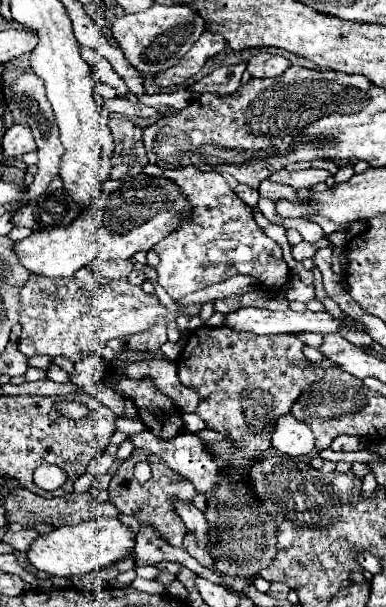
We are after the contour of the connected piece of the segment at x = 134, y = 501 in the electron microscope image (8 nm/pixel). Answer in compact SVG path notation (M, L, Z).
M117 478L111 480L109 484L109 502L113 502L113 506L123 512L123 514L133 514L139 518L139 522L143 524L151 524L157 528L157 532L173 546L181 546L183 538L185 538L185 524L181 520L181 516L175 512L173 502L175 500L185 500L185 502L193 502L193 498L197 496L193 484L187 478L181 478L181 482L169 482L169 478L163 480L151 480L149 484L139 484L139 482L131 482L131 484L117 484Z

